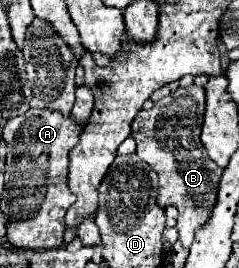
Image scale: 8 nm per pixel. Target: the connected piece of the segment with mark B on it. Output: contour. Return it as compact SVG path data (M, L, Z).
M191 84L187 88L177 88L169 96L155 102L151 110L141 110L133 124L131 136L137 142L137 156L147 162L159 176L159 206L169 202L177 206L177 232L179 242L189 248L193 236L199 228L203 228L215 208L219 178L223 168L211 162L207 150L201 144L201 124L205 114L205 94L203 88Z

